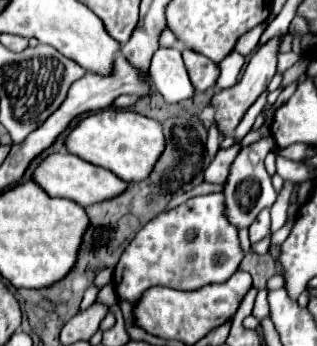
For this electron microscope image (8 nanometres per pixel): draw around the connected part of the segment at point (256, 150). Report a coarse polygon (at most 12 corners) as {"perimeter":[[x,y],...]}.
{"perimeter":[[270,136],[244,146],[224,186],[226,214],[248,228],[276,202],[264,168]]}

